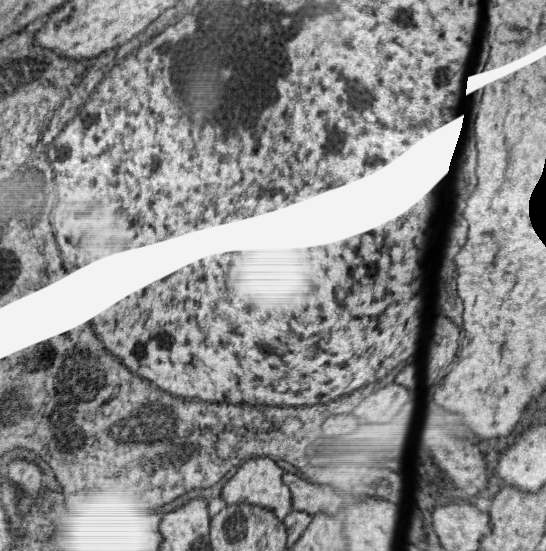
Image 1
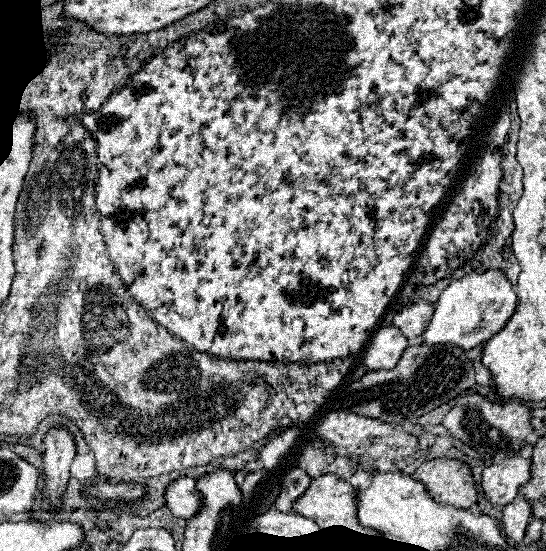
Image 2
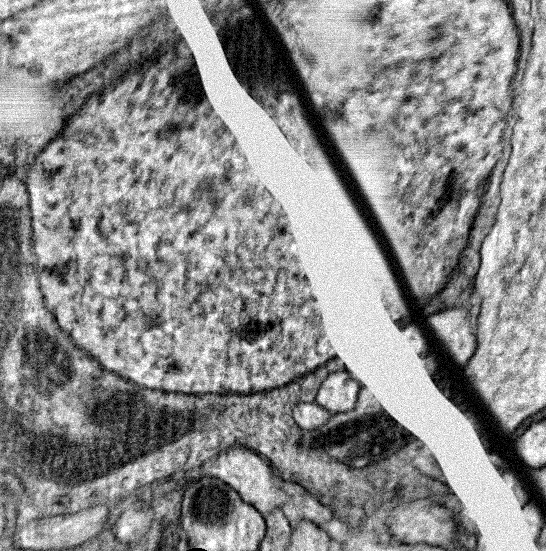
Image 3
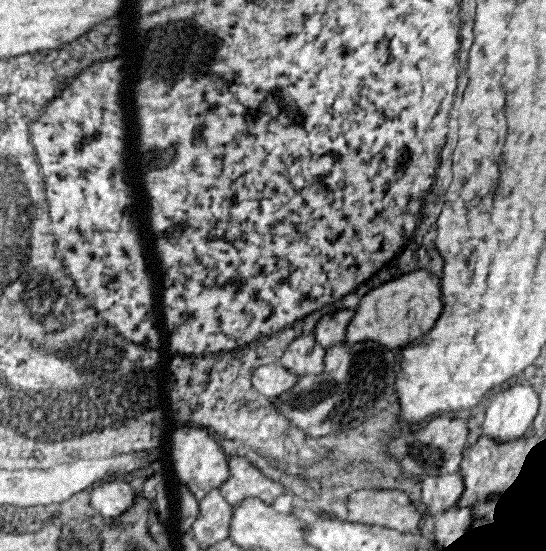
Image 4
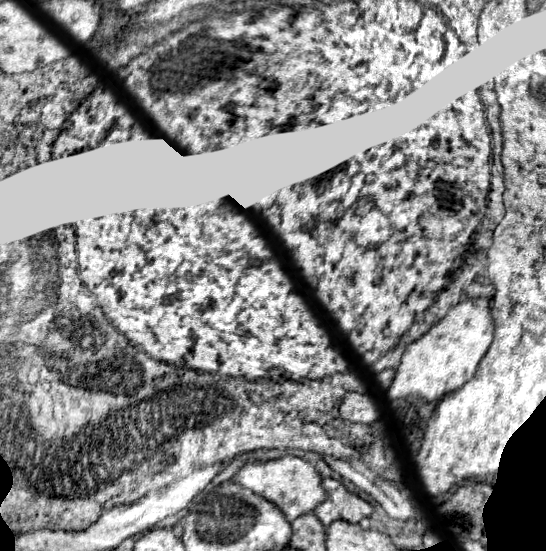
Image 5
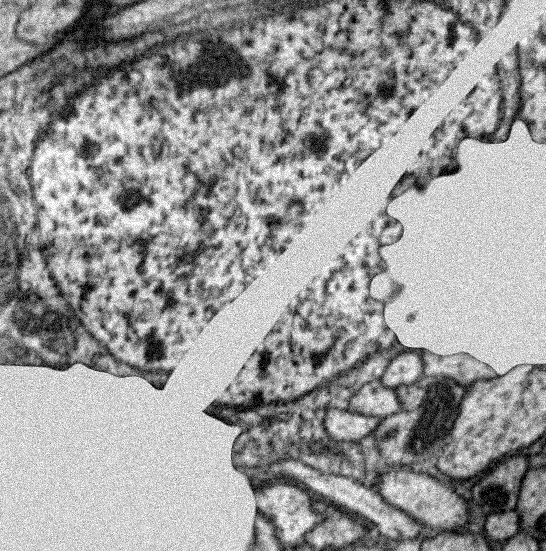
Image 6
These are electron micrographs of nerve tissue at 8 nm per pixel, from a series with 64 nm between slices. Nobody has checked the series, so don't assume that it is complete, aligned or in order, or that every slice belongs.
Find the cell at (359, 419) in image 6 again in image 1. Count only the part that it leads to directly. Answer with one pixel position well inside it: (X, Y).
(340, 425)

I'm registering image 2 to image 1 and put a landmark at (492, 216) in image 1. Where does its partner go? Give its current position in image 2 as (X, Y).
(541, 161)

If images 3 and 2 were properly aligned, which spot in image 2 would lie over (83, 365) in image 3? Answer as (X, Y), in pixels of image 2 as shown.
(141, 319)

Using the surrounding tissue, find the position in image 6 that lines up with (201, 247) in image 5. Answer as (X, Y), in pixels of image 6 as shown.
(177, 223)

